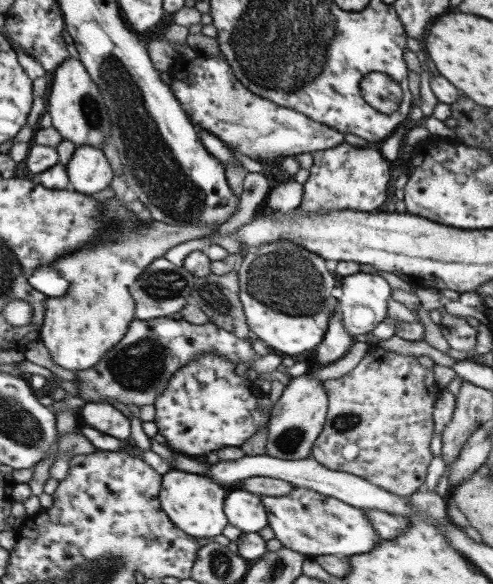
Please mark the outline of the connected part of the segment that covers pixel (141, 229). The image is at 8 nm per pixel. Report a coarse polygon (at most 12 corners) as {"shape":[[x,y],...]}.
{"shape":[[112,196],[104,233],[52,269],[39,340],[74,373],[134,317],[128,283],[170,247],[219,225],[138,222]]}

